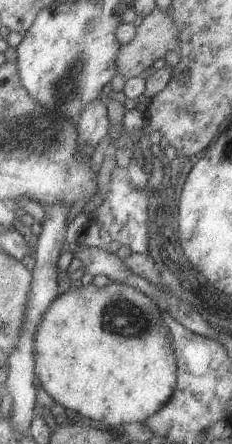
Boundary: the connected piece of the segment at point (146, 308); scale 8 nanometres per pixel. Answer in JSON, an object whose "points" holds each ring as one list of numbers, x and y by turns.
{"points":[[130,284,73,286,49,307,36,334,36,375,41,387,63,408,111,428,144,423,161,412,176,393,176,346,164,313,151,297]]}

